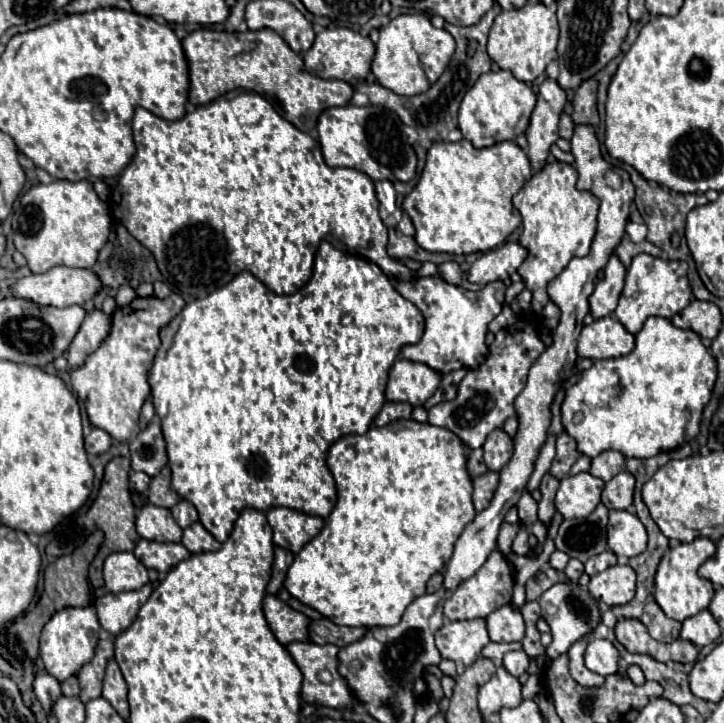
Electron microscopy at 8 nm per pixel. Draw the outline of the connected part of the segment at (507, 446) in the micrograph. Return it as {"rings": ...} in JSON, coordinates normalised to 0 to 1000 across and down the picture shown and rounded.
{"rings":[[[684,593],[673,604],[667,621],[670,621],[670,643],[678,651],[692,651],[709,629],[709,607],[695,593]]]}

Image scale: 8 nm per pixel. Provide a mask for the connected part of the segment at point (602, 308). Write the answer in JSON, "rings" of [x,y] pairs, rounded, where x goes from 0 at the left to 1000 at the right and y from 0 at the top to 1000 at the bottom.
{"rings":[[[847,353],[833,375],[830,389],[822,394],[822,402],[814,411],[814,433],[819,441],[841,438],[849,430],[860,400],[860,389],[863,389],[863,369]]]}

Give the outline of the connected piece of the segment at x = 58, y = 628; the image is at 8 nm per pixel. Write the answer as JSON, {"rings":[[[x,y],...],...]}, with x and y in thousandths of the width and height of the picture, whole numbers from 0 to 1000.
{"rings":[[[95,840],[87,845],[79,845],[70,859],[59,867],[57,878],[57,911],[62,920],[62,928],[73,934],[81,945],[95,939],[98,934],[106,934],[109,925],[123,917],[131,906],[131,895],[137,887],[137,859],[128,840]]]}

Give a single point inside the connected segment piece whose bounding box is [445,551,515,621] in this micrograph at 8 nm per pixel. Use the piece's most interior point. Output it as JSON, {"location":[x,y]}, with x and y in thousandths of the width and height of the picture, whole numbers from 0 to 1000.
{"location":[680,811]}

